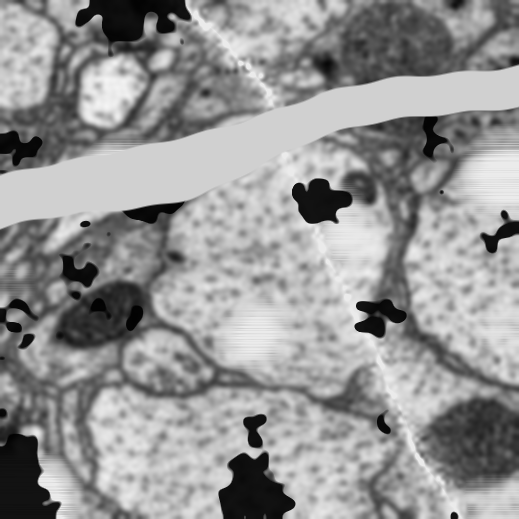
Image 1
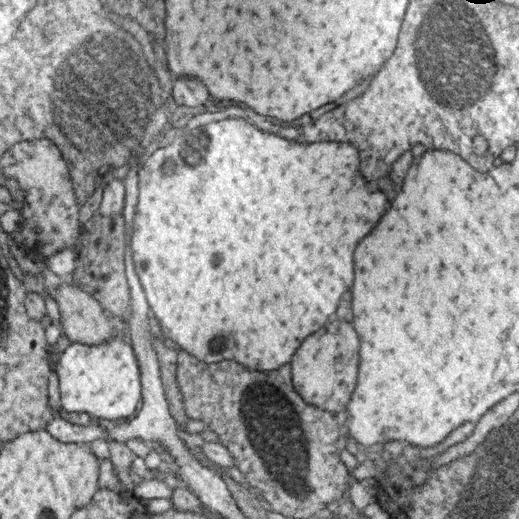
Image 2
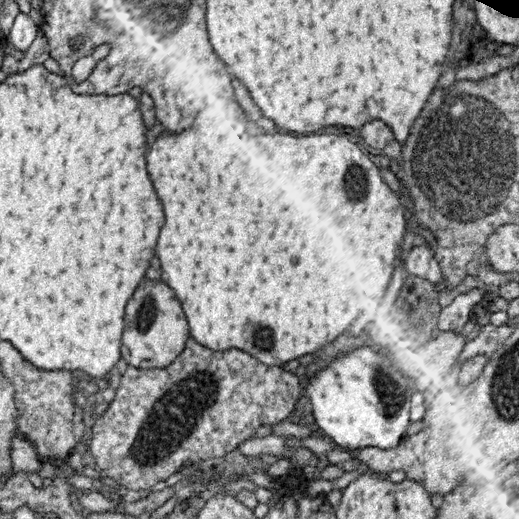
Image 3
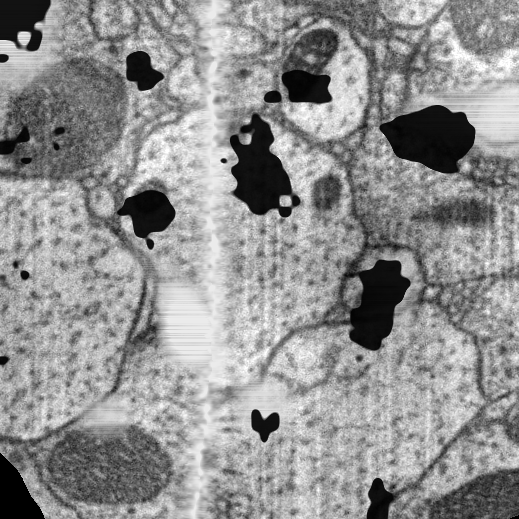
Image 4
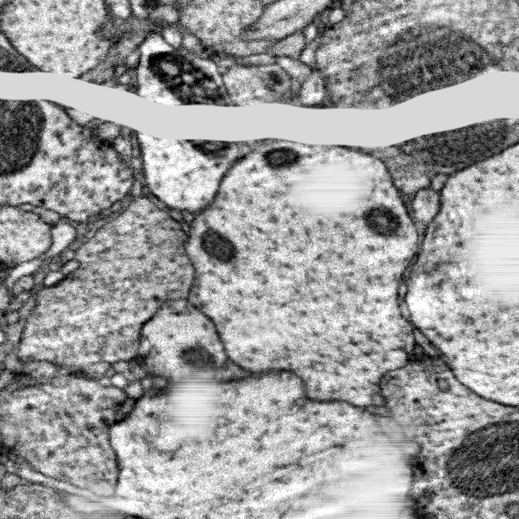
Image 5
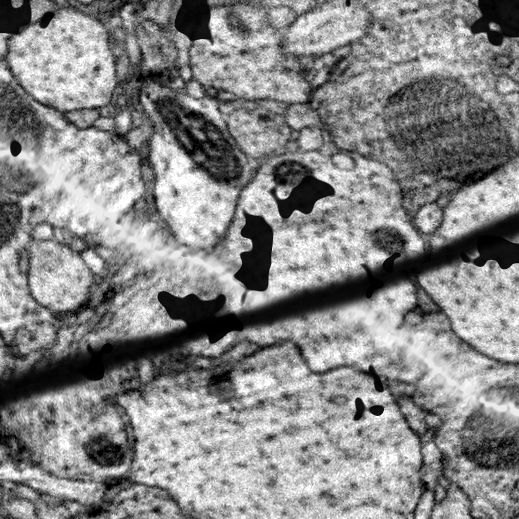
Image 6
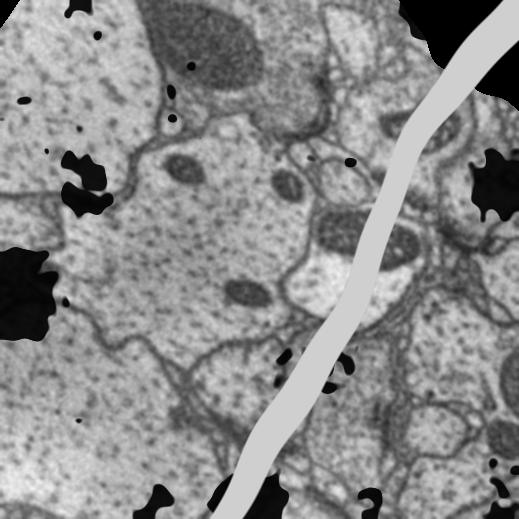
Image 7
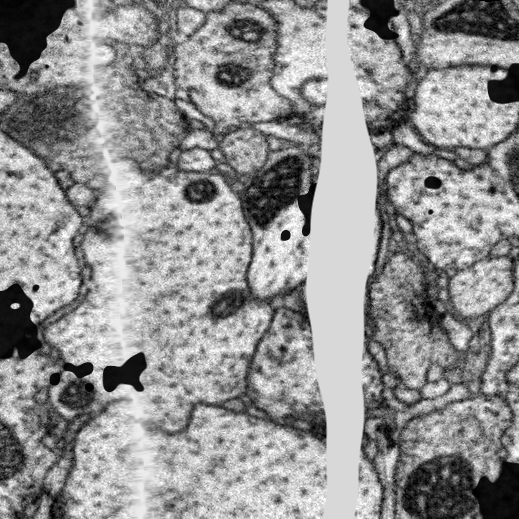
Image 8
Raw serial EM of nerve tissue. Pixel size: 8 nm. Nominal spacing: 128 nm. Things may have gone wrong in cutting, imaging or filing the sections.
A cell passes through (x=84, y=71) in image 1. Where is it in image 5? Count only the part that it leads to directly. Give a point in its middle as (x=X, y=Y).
(x=184, y=148)

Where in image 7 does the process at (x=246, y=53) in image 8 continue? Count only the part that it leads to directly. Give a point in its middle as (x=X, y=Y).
(x=386, y=126)

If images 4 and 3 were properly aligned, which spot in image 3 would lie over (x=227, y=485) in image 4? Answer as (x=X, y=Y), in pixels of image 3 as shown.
(x=72, y=80)

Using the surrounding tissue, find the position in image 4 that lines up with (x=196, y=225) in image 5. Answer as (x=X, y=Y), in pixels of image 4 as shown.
(x=331, y=178)

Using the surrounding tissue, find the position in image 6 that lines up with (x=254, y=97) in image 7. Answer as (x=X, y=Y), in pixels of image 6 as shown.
(x=382, y=134)

